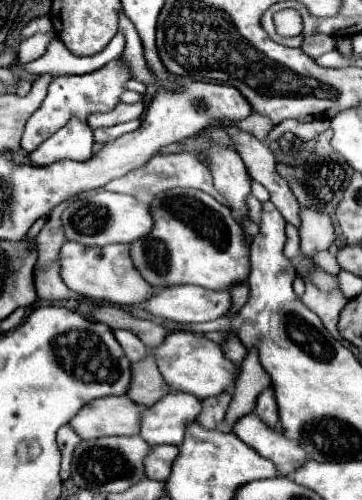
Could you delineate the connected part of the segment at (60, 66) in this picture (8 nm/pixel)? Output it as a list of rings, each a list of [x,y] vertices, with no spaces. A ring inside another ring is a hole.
[[[118,31],[114,35],[114,39],[108,43],[108,47],[92,57],[76,57],[72,55],[58,37],[52,39],[52,43],[48,45],[46,55],[42,55],[40,59],[36,59],[34,63],[22,65],[24,71],[34,73],[34,75],[74,75],[74,73],[90,73],[96,71],[98,67],[104,67],[108,61],[116,59],[120,53],[124,51],[124,35]]]

